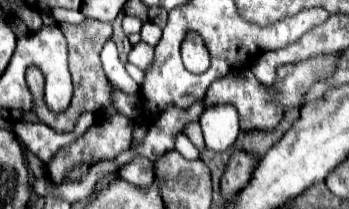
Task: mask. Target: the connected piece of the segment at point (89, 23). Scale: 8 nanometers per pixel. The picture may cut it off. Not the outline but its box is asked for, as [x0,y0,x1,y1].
[26,18,116,132]

